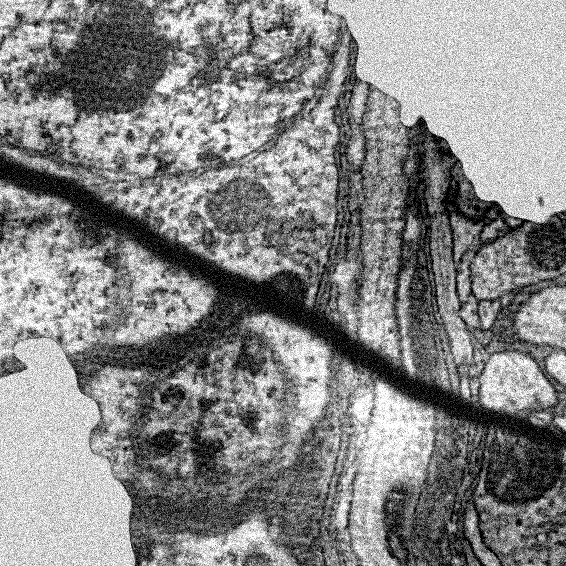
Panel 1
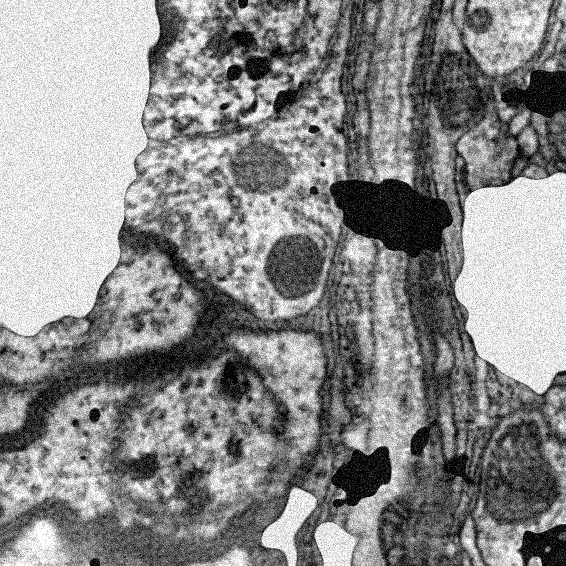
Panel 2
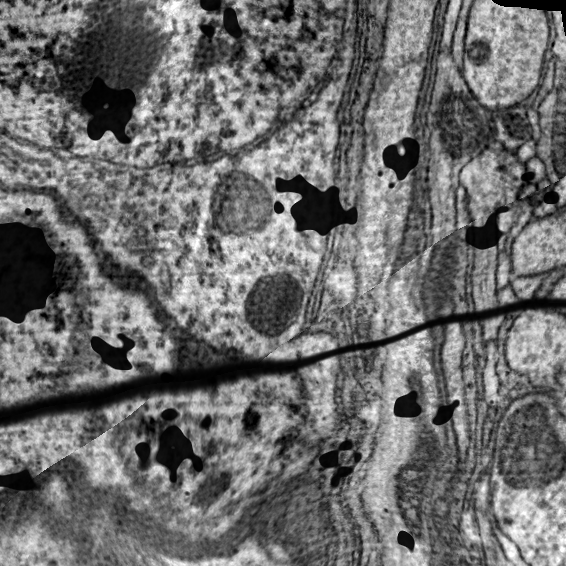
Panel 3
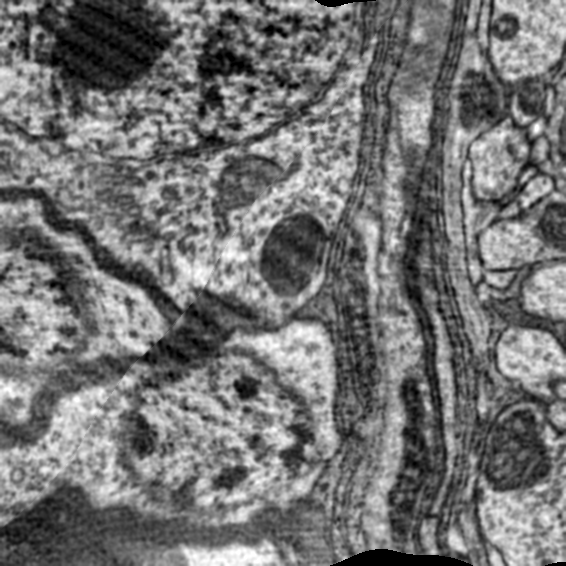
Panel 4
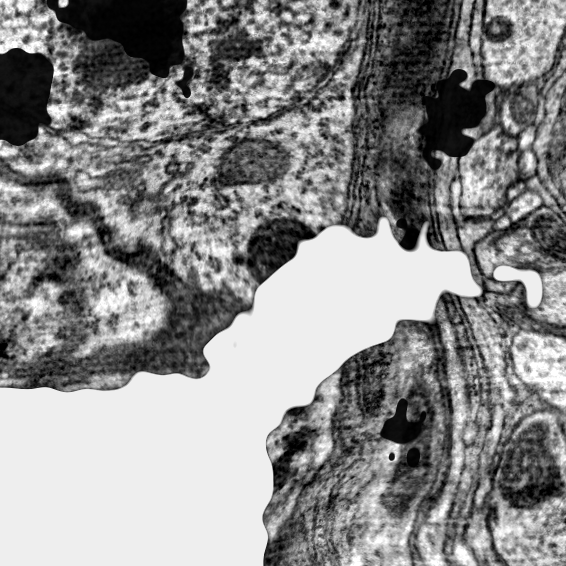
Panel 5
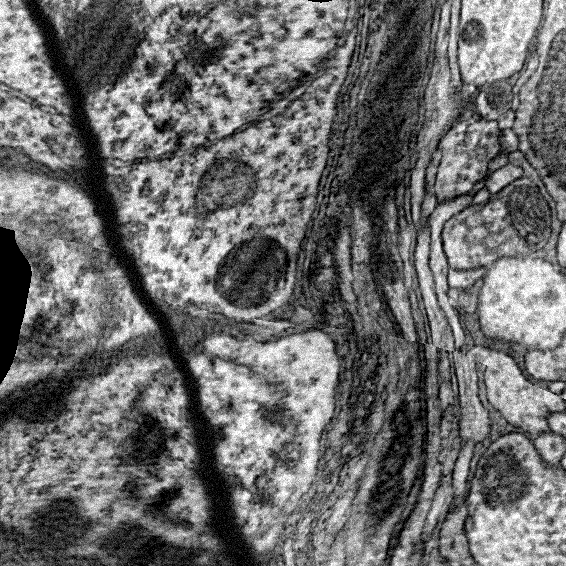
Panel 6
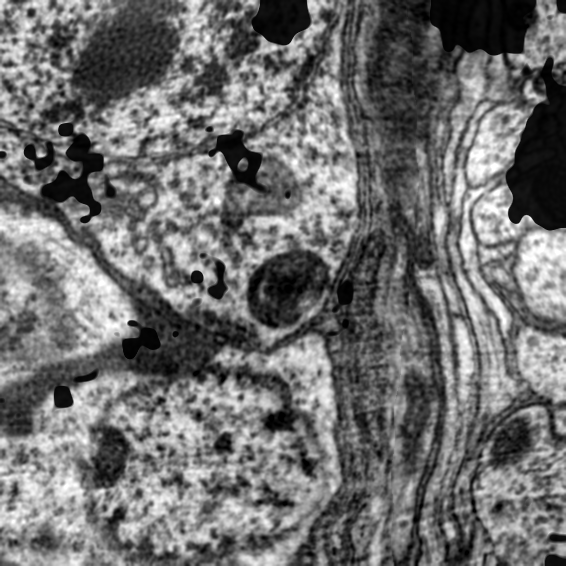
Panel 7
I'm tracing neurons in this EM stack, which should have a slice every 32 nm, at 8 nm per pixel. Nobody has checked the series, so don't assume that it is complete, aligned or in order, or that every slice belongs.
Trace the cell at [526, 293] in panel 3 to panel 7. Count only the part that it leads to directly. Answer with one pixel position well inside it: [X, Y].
[487, 255]

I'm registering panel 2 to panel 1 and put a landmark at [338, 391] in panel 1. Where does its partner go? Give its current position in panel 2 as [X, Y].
[327, 421]

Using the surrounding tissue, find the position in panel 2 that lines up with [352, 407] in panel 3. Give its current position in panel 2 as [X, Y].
[340, 431]

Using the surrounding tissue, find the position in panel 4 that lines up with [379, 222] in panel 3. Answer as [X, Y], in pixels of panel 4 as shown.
[399, 175]

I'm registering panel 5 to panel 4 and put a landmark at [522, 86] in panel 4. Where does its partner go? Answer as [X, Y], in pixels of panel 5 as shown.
[514, 92]

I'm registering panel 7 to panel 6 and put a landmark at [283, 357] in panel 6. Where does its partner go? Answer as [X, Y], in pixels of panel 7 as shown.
[281, 365]

